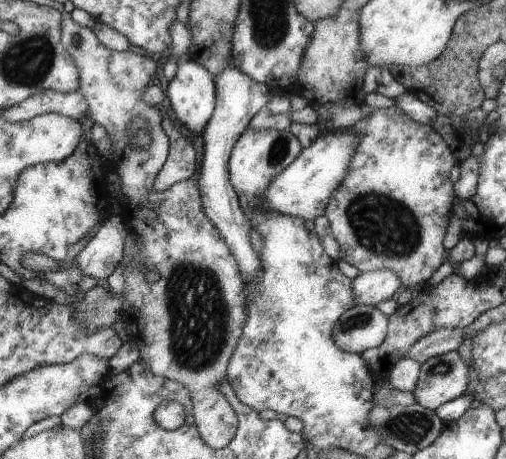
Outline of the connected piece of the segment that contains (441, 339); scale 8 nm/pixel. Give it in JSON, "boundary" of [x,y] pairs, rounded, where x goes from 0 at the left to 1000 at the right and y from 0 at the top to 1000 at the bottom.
{"boundary":[[[872,717],[840,730],[820,747],[796,780],[820,782],[834,795],[860,778],[905,763],[919,743],[917,717]]]}

